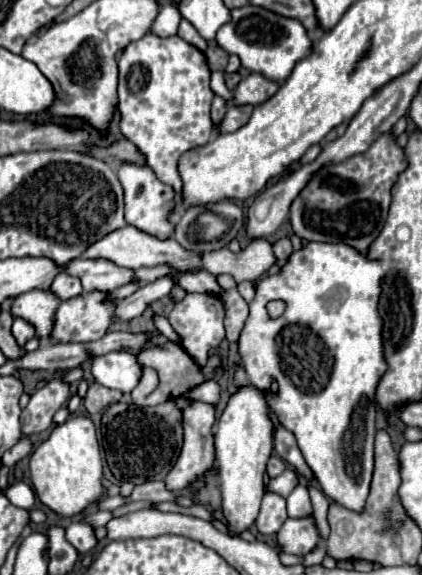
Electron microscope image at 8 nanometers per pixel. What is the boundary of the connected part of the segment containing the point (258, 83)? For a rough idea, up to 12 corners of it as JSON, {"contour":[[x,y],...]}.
{"contour":[[251,73],[235,89],[237,105],[261,105],[277,81]]}

